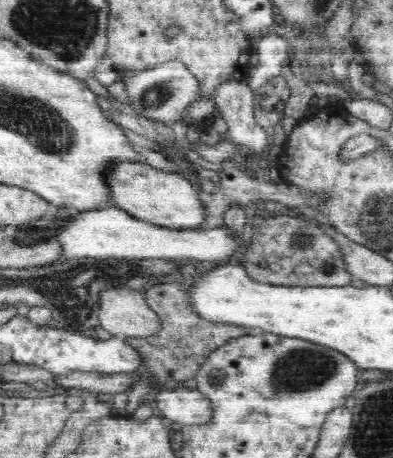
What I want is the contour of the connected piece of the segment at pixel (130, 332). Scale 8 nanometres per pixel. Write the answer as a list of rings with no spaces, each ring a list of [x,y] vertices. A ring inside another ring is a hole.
[[[128,286],[99,292],[99,324],[122,338],[150,338],[162,330],[159,316],[147,305],[144,293]]]

